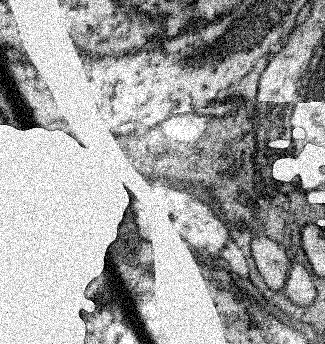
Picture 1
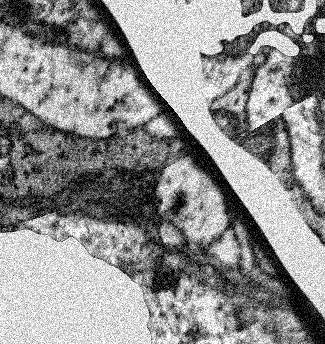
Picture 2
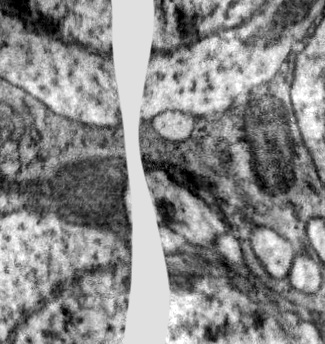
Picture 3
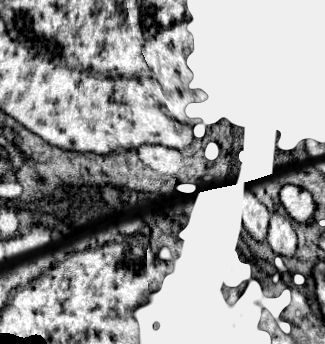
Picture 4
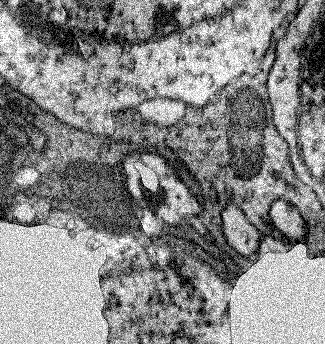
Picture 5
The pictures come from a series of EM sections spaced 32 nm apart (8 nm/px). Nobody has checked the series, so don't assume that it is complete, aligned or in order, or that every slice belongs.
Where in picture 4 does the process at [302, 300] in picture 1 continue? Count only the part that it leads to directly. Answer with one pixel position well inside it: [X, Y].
[280, 234]

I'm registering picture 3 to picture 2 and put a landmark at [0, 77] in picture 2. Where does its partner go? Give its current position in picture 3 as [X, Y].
[6, 66]

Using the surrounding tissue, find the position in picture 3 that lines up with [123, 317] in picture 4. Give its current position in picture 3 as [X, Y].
[177, 333]

